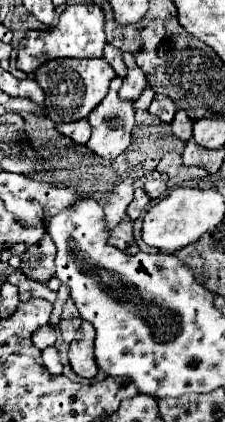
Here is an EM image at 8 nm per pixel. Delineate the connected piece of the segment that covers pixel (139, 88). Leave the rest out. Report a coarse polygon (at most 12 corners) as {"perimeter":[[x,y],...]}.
{"perimeter":[[124,53],[128,67],[118,95],[136,101],[146,89],[146,77],[134,63],[130,53]]}

